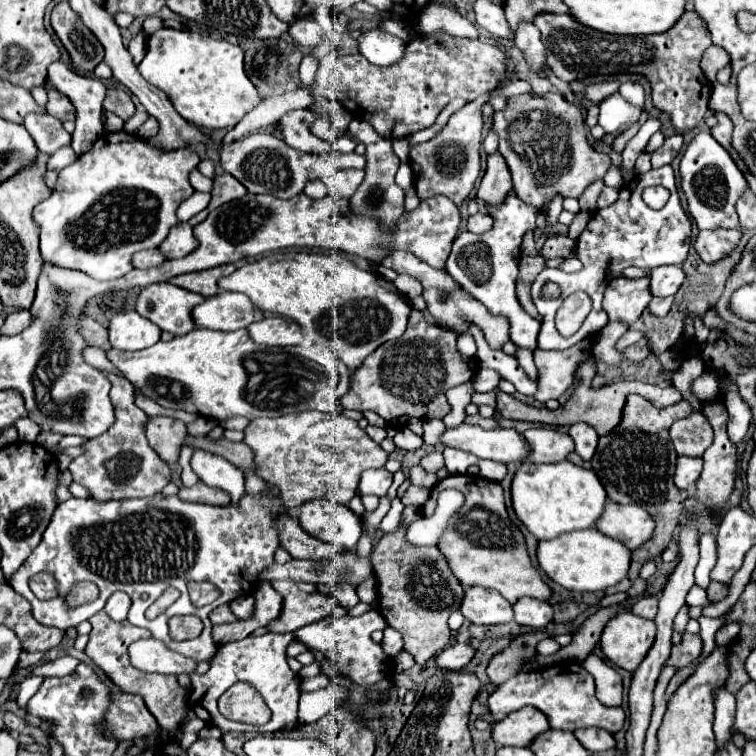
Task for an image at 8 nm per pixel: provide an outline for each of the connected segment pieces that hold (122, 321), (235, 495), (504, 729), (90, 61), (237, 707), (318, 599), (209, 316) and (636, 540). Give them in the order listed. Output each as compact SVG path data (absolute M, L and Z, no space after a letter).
M119 313L109 323L109 343L121 351L141 351L159 341L161 329L139 317L139 313Z
M193 451L191 469L197 473L197 477L205 485L221 487L221 489L229 491L231 501L237 501L245 493L243 471L239 467L231 465L225 457L213 455L209 451Z
M523 707L495 723L493 741L497 745L527 747L533 741L533 737L537 737L547 729L549 729L547 717L541 711L533 707Z
M57 3L51 13L51 27L71 57L71 67L79 73L91 73L103 61L101 43L81 25L81 19L69 3Z
M235 683L229 693L219 699L219 709L227 719L258 726L270 720L270 709L251 683Z
M273 581L273 587L283 595L283 607L275 621L267 625L273 633L293 633L305 623L317 621L337 607L337 600L323 593L303 593L293 581Z
M217 293L199 303L191 317L203 329L235 331L263 319L263 313L241 293Z
M607 501L595 529L615 541L621 541L629 549L637 549L637 545L643 545L651 537L653 519L649 519L649 513L645 513L639 505L619 505Z

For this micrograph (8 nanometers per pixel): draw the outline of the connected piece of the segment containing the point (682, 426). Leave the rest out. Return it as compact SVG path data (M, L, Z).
M695 411L687 419L675 421L675 425L671 427L671 441L677 455L699 457L713 443L713 429L709 421L705 421L703 413Z

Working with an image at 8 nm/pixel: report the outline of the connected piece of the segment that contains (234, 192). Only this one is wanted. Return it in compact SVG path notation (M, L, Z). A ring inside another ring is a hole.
M223 173L213 179L213 189L211 189L211 203L209 209L217 209L223 203L229 203L233 199L239 199L247 193L247 189L229 173Z

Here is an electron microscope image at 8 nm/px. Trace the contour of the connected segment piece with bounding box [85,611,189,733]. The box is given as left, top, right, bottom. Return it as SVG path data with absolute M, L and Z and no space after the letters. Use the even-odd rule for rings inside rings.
M99 611L97 615L93 615L91 619L91 625L93 625L93 631L89 633L89 643L87 643L87 649L85 653L93 659L93 663L97 667L101 667L101 671L121 689L121 691L127 691L127 693L135 693L135 695L141 695L149 707L149 711L153 713L153 717L157 719L159 727L173 733L179 729L179 723L183 721L185 717L185 711L187 711L187 691L179 687L177 683L177 677L173 675L153 675L153 673L141 673L139 669L135 669L129 661L129 645L139 641L139 639L149 639L151 637L151 631L147 629L141 629L141 627L135 627L131 625L129 621L121 621L121 623L115 623L107 617L105 611Z

